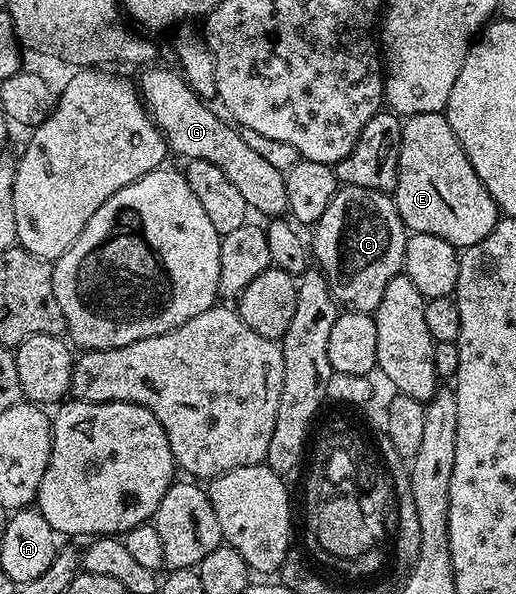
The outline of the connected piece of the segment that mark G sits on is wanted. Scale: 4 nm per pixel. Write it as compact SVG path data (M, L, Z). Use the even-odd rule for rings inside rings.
M148 68L143 71L145 73L141 76L140 82L138 81L138 89L148 113L166 137L167 145L171 148L171 151L173 153L174 151L178 152L186 160L204 160L220 167L220 170L227 174L228 180L232 182L236 190L243 195L246 205L251 211L256 210L266 215L266 218L278 218L285 215L288 210L285 173L274 169L273 165L269 165L263 157L254 153L253 149L249 148L245 141L242 141L237 129L225 119L220 120L209 109L210 106L186 85L181 75L178 75L175 71L172 73L158 68L152 69Z

